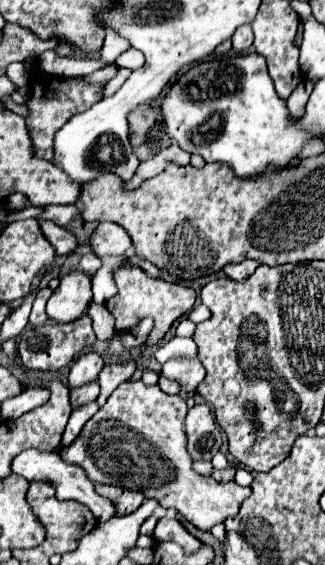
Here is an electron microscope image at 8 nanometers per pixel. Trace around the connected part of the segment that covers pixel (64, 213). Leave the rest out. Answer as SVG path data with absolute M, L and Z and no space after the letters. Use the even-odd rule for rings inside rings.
M71 204L71 206L47 206L43 208L43 212L37 216L37 220L51 220L59 226L65 226L73 220L73 216L77 214L77 206Z

